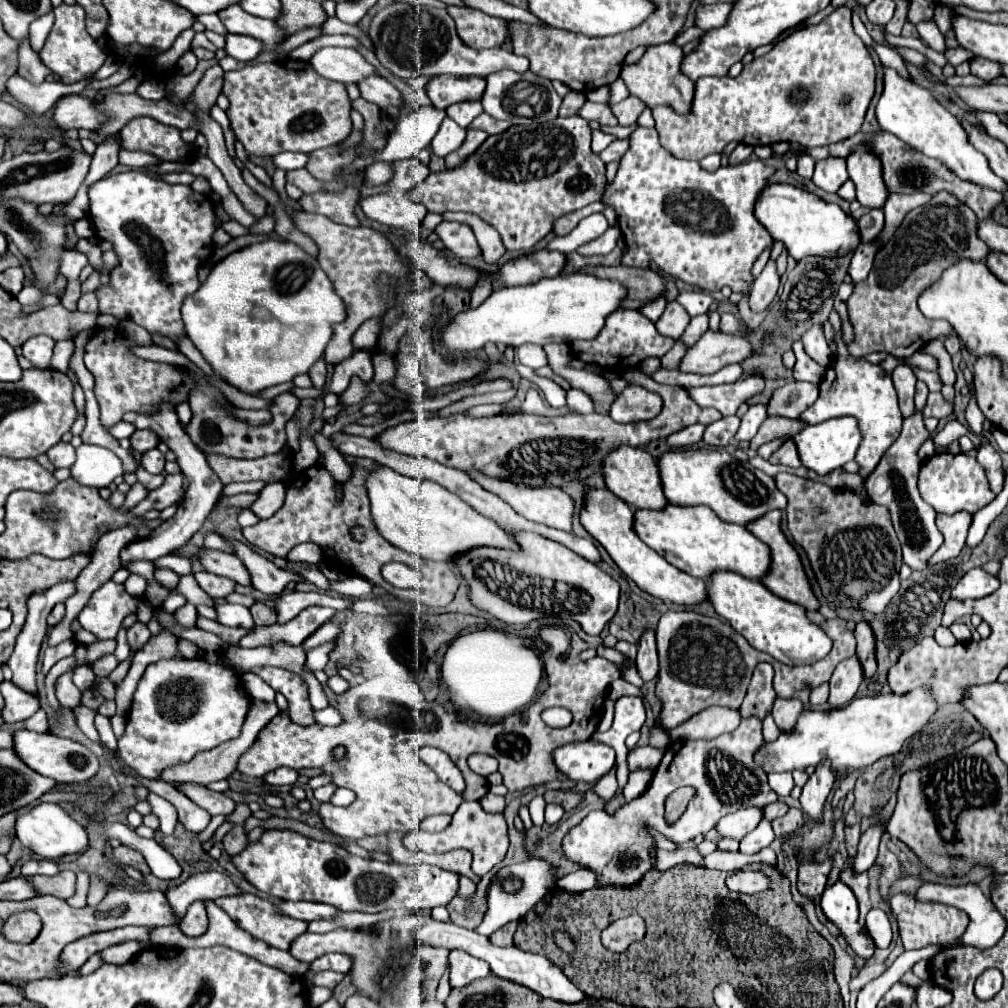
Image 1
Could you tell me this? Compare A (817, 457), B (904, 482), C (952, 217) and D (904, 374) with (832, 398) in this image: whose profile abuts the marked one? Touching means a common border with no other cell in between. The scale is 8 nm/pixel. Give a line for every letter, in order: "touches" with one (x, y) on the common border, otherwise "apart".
A: touches (843, 416)
B: touches (887, 449)
C: touches (851, 354)
D: touches (896, 395)

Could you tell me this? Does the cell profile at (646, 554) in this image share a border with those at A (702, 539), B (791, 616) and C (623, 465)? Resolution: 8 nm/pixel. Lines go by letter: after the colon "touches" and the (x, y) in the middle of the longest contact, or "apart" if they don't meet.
A: touches (662, 555)
B: touches (705, 590)
C: touches (620, 498)

